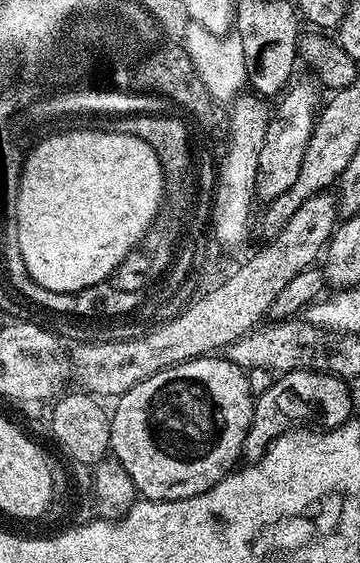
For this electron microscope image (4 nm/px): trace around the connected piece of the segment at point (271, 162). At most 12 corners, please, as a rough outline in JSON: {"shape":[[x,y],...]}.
{"shape":[[318,84],[280,96],[259,149],[257,198],[287,193],[319,118]]}

